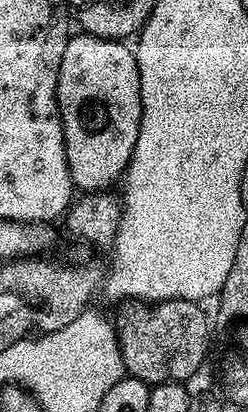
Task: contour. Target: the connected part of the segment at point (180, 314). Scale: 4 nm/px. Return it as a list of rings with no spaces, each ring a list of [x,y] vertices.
[[[162,299],[152,305],[144,301],[129,301],[115,315],[117,345],[125,362],[126,372],[134,379],[156,385],[159,383],[184,384],[205,363],[205,354],[209,351],[209,319],[200,302],[192,303],[186,299]]]

